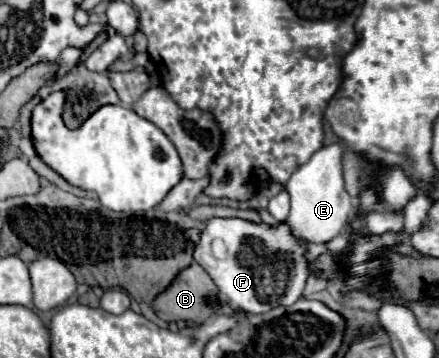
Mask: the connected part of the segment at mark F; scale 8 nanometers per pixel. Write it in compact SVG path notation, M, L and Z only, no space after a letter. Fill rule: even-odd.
M212 217L206 221L204 229L200 231L200 239L194 243L194 261L200 263L204 267L204 271L212 277L212 281L216 283L218 291L236 307L240 307L246 313L266 313L278 305L292 305L294 301L298 301L302 297L306 279L310 277L310 269L308 269L308 259L306 259L306 247L308 243L296 235L292 235L290 225L286 221L278 223L276 227L266 225L266 223L252 223L246 219L238 219L238 217ZM246 239L260 239L262 241L262 251L264 253L272 253L272 255L280 255L286 265L282 265L282 269L260 269L260 247L254 249L254 255L250 255L252 259L248 259L246 255L242 257L244 251L244 241Z

